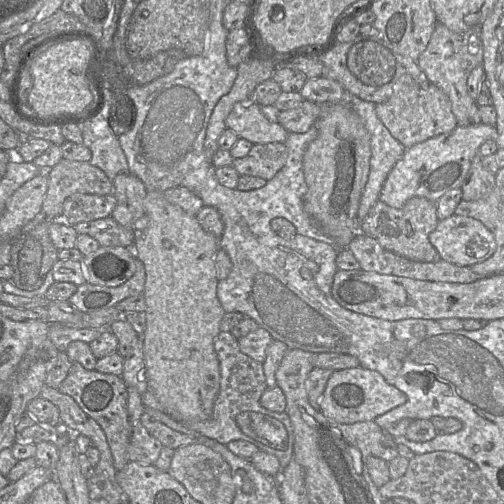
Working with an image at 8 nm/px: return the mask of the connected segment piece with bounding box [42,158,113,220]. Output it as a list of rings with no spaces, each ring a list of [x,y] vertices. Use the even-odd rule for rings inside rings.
[[[61,159],[51,169],[46,169],[48,189],[42,211],[47,218],[61,219],[63,203],[75,193],[110,195],[113,183],[98,167],[89,162]]]

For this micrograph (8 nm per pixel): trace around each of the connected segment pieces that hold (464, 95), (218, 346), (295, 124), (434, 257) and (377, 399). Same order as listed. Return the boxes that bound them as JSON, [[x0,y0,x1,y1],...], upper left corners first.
[[418,23,483,126],[181,331,293,470],[276,100,322,133],[359,197,442,262],[320,366,407,424]]

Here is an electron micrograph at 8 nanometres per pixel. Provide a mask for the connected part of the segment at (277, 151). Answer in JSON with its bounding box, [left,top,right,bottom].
[232,143,287,181]

